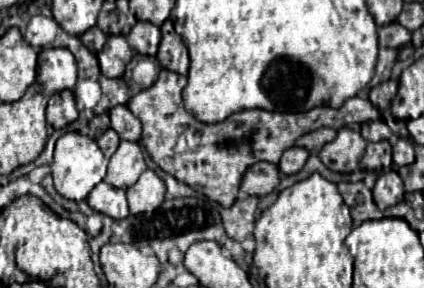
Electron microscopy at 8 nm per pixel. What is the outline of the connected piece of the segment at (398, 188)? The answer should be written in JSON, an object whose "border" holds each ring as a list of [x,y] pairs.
{"border":[[[392,170],[392,172],[378,176],[378,180],[372,188],[372,194],[374,194],[376,206],[380,210],[386,210],[404,200],[404,184],[402,184],[400,176]]]}

